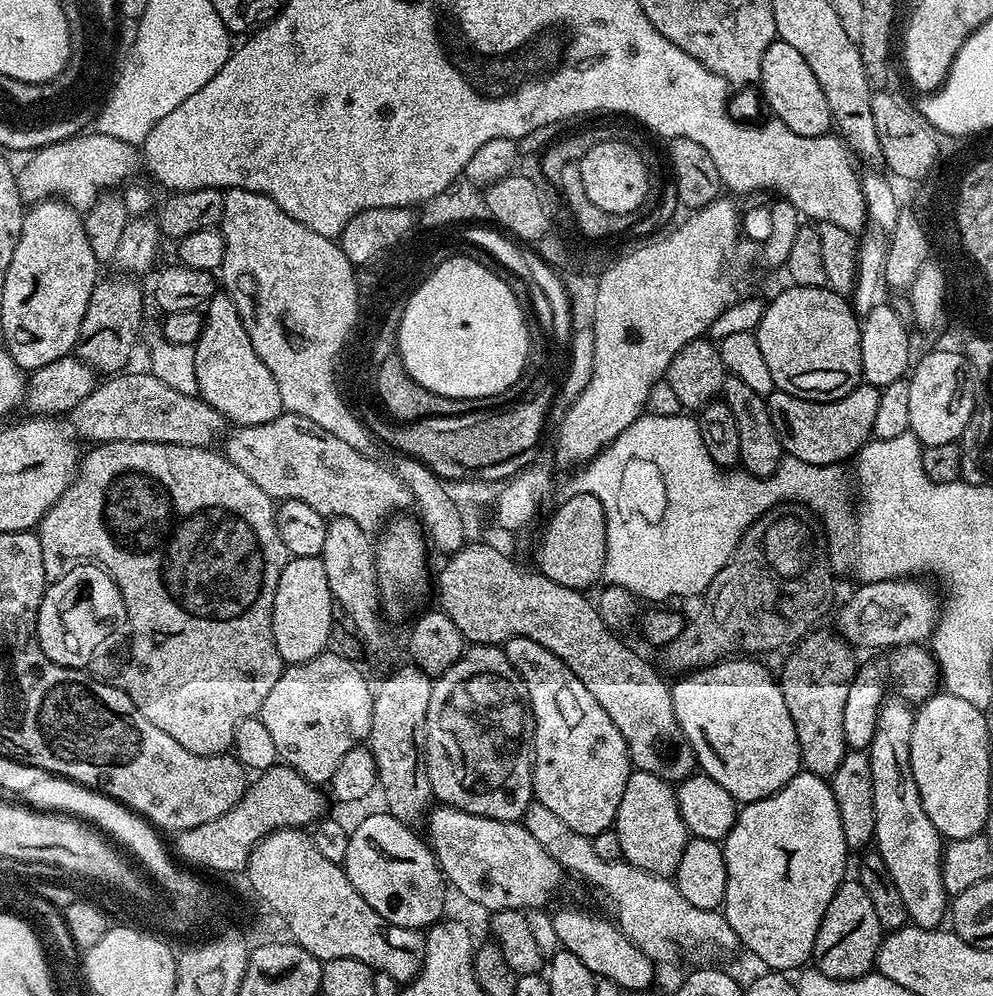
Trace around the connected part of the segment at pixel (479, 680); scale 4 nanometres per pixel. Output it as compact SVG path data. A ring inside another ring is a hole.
M478 644L469 647L441 676L435 677L430 694L430 710L426 714L426 734L424 735L424 764L428 767L428 777L432 787L432 795L441 805L451 806L466 814L478 814L482 818L495 820L523 821L524 812L533 803L532 795L532 739L534 738L534 718L532 709L528 707L528 691L516 673L516 667L506 658L503 647Z

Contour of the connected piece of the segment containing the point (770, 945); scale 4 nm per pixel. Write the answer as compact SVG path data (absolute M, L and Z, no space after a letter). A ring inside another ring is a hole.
M803 770L797 774L792 781L786 786L782 786L782 790L778 790L770 798L759 800L753 804L745 804L736 813L736 821L730 830L730 834L722 842L724 857L726 858L726 894L724 895L724 903L722 911L725 918L730 922L735 934L741 940L741 943L762 963L768 964L772 970L789 970L788 968L796 968L800 970L805 967L804 964L813 959L816 950L816 935L822 926L822 918L826 914L826 906L830 906L830 898L834 898L834 894L838 890L838 886L843 884L846 879L844 867L848 864L848 855L850 849L846 838L842 834L842 818L838 814L838 802L832 793L832 785L823 776L816 776L813 772L805 772Z

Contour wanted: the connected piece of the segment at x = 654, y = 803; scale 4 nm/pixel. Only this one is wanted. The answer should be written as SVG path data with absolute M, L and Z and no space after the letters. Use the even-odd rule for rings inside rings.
M635 770L628 776L626 790L622 790L614 827L622 841L624 859L656 876L671 877L675 873L678 862L682 862L682 850L690 839L686 822L682 822L678 810L673 785L662 778L654 778L654 774Z

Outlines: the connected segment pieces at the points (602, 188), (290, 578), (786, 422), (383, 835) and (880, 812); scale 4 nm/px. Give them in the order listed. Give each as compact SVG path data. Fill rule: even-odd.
M624 141L598 142L579 160L578 179L585 190L586 198L599 209L612 215L626 215L636 208L650 192L648 186L648 168L640 157L636 144Z
M293 556L289 559L288 565L282 570L282 578L278 578L278 590L274 594L274 610L272 611L272 625L274 626L274 646L278 646L278 654L284 659L285 665L301 664L310 662L321 652L329 647L328 639L332 636L332 608L334 612L334 601L332 591L326 582L326 566L320 561L319 556Z
M861 382L850 394L846 394L841 400L825 400L817 402L814 400L803 400L797 396L791 396L779 390L773 390L766 397L770 422L773 424L773 430L780 440L783 451L791 459L801 460L814 466L833 466L843 465L843 460L851 461L856 453L868 443L872 436L872 427L874 418L878 415L878 400L880 398L880 389L873 384Z
M379 810L368 816L357 828L350 832L350 850L346 850L346 858L342 865L345 874L350 878L354 890L374 906L378 915L394 926L403 928L427 929L437 923L445 915L444 888L446 881L436 862L436 854L423 839L415 836L413 829L398 818L394 818L387 810Z
M899 698L885 699L880 705L874 738L866 751L874 778L874 814L876 815L875 851L879 852L894 886L906 902L908 919L918 928L940 928L950 912L950 897L942 882L942 837L926 818L918 786L910 770L910 734L913 709Z

